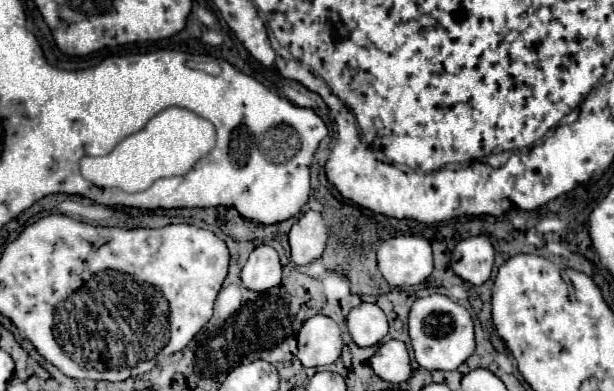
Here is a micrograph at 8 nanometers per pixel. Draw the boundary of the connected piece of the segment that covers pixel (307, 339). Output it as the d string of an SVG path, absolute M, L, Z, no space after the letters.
M315 315L297 335L299 361L305 367L325 367L339 359L343 341L337 323L325 315Z

